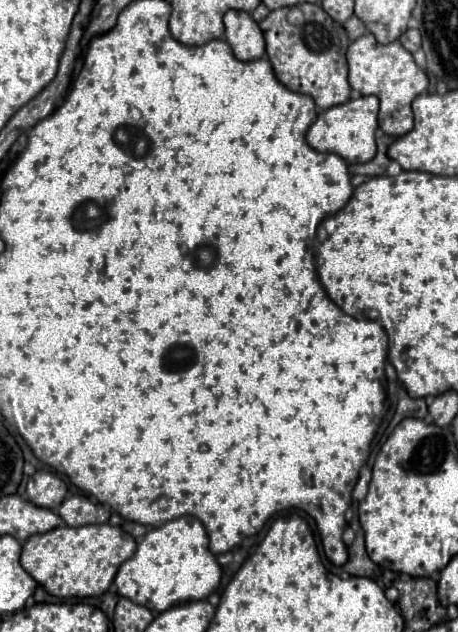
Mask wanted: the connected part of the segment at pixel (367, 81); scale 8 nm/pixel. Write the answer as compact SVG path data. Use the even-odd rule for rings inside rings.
M365 33L357 41L353 41L347 49L347 65L349 65L349 85L361 95L375 95L381 101L379 109L379 127L393 137L405 135L413 129L413 113L411 101L427 91L429 79L421 67L413 61L413 55L393 41L389 45L381 45L375 41L371 33Z

